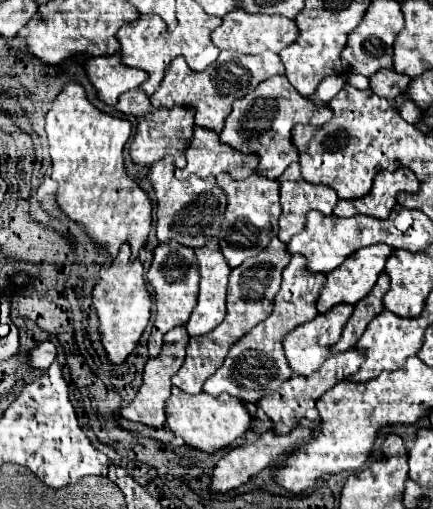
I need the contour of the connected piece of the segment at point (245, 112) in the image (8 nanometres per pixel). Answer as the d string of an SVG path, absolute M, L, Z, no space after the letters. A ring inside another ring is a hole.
M272 76L270 80L258 84L254 92L232 104L232 112L224 122L224 130L220 132L220 142L242 154L256 154L256 174L278 180L292 162L298 162L298 152L294 144L290 144L290 130L296 124L322 126L330 118L332 114L328 106L314 106L310 100L298 96L284 76Z

